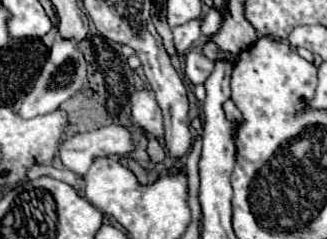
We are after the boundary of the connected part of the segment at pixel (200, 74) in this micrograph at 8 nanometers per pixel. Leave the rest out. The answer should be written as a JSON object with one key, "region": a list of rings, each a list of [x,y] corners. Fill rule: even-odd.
{"region":[[[189,51],[185,57],[185,75],[193,85],[205,81],[213,71],[213,61],[199,51]]]}

